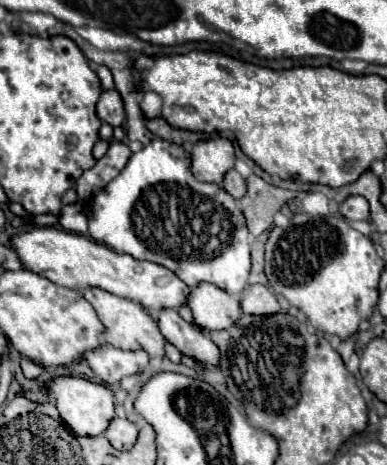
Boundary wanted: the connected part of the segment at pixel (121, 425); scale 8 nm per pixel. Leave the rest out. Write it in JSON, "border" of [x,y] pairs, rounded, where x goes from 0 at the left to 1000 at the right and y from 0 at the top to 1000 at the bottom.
{"border":[[[297,897],[282,914],[282,923],[271,927],[282,953],[297,966],[344,966],[349,948],[354,948],[354,931],[359,931],[359,923],[339,905],[313,901],[313,897]]]}

